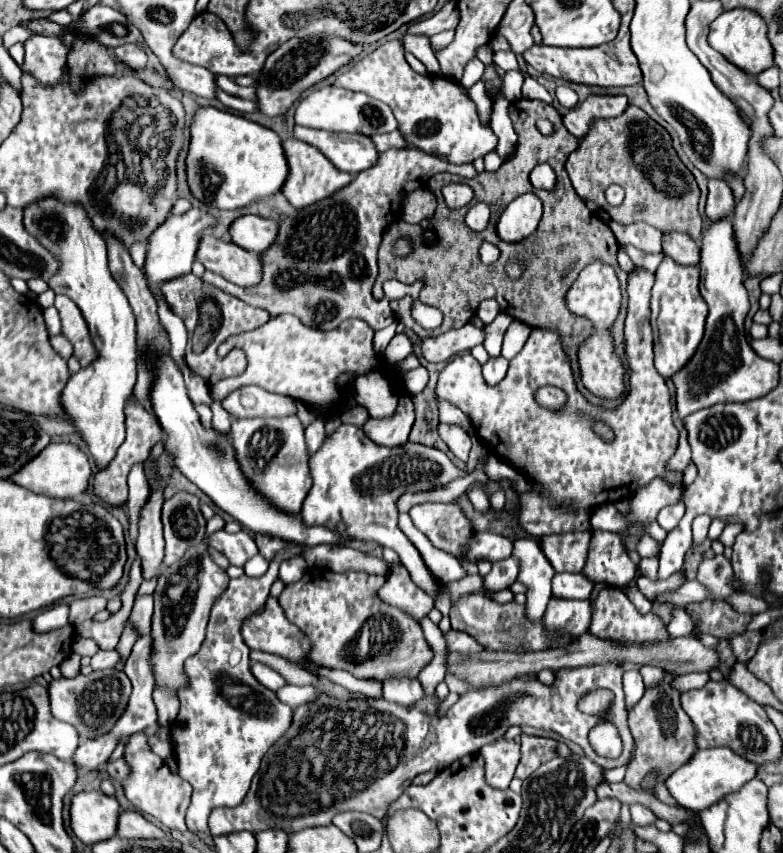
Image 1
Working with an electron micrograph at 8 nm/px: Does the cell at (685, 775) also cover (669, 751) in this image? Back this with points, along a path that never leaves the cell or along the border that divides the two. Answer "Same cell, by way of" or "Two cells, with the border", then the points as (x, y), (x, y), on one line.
Two cells, with the border (676, 805), (676, 801), (665, 787), (666, 778), (669, 778), (672, 772), (675, 772), (681, 765), (690, 760), (697, 749)

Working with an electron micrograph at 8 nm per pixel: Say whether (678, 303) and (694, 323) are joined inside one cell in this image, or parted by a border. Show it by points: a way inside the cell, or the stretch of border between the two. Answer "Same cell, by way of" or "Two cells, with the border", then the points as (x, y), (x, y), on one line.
Same cell, by way of (687, 314)

